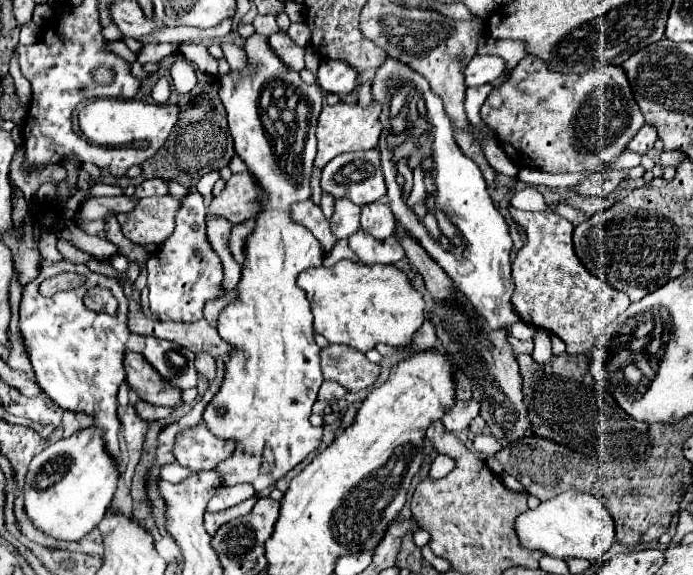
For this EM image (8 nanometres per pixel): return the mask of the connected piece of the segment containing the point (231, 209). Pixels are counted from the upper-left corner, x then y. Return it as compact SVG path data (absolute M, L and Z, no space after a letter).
M245 171L237 173L227 181L227 187L219 197L213 197L209 203L209 213L227 217L233 225L239 221L245 221L259 213L261 187L257 185L255 177Z

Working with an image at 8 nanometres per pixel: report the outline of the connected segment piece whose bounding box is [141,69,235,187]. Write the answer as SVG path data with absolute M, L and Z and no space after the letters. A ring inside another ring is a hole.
M199 69L197 79L199 83L189 95L173 95L173 103L179 107L179 121L175 123L175 129L171 129L171 137L167 137L163 149L159 149L159 153L151 161L145 161L141 165L141 179L167 177L185 187L195 187L205 173L223 169L235 155L233 139L225 119L225 109L219 101L219 79L215 75L201 73ZM209 103L217 103L217 109L213 111Z

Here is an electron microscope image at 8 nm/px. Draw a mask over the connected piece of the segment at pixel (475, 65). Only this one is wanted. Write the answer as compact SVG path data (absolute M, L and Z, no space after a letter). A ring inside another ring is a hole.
M475 55L473 61L465 69L465 85L485 85L497 79L503 79L507 73L507 63L501 57L493 55Z

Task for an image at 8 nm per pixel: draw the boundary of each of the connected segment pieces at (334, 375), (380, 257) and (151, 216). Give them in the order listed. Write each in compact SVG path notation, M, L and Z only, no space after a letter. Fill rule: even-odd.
M329 345L321 349L319 357L323 379L337 381L349 391L373 387L381 373L381 365L371 363L363 353L347 345Z
M359 229L357 233L353 233L349 237L349 247L353 249L353 253L359 257L361 263L397 263L401 259L405 259L405 249L401 247L399 239L393 235L385 241L379 241L375 237L371 237L367 231Z
M173 195L145 197L131 213L119 213L121 231L137 245L163 243L175 229L175 215L181 207L181 199Z

